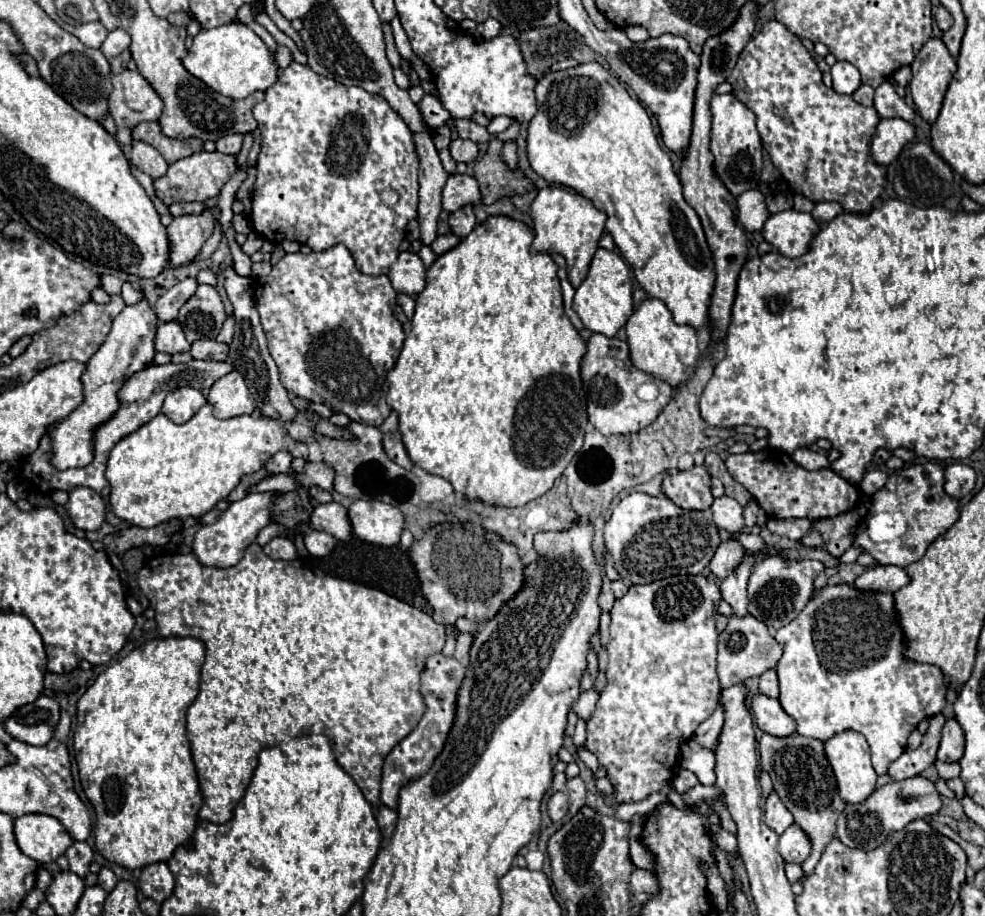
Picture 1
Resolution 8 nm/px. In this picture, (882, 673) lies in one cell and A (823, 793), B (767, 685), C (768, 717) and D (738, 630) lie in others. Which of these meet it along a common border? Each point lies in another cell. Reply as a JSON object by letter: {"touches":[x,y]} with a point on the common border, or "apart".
{"A":{"touches":[809,736]},"B":{"touches":[778,682]},"C":{"touches":[787,714]},"D":{"touches":[780,646]}}

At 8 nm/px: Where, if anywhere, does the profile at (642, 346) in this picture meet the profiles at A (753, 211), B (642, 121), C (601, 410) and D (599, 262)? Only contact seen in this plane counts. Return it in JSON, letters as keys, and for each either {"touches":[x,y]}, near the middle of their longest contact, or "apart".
{"A":"apart","B":{"touches":[672,313]},"C":{"touches":[647,372]},"D":{"touches":[628,318]}}

